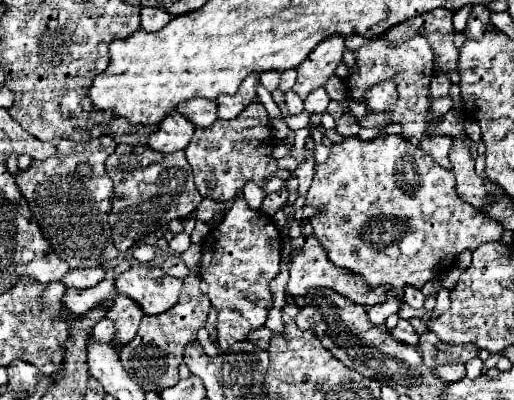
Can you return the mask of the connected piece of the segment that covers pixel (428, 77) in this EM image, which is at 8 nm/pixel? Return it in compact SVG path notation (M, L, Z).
M414 36L412 40L392 46L382 38L374 38L370 42L366 42L364 46L360 46L356 52L356 68L348 78L348 96L356 102L364 100L364 92L378 83L385 80L394 80L396 88L398 88L398 102L392 110L384 110L384 112L372 112L366 106L366 116L364 118L356 118L356 122L362 128L386 128L390 124L400 124L402 126L402 136L412 140L412 144L416 144L418 148L422 148L424 152L428 152L428 156L434 158L434 162L442 168L450 168L450 160L448 160L448 152L452 146L452 138L446 134L428 134L430 126L436 126L440 116L430 120L428 114L432 110L432 102L430 102L430 82L434 76L434 54L432 48L428 44L428 40L424 40L424 36Z

